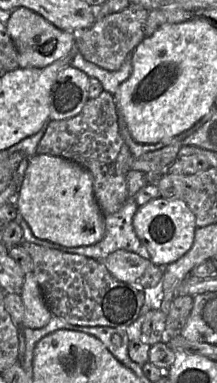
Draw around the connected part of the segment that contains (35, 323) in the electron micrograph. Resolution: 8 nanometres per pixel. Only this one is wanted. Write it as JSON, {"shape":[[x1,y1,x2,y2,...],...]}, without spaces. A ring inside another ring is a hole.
{"shape":[[33,273,25,275,20,295,24,305,23,326,32,329,40,329,46,326,52,317,52,313,45,303]]}

